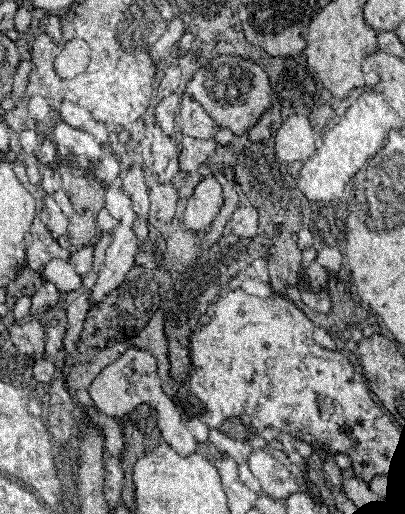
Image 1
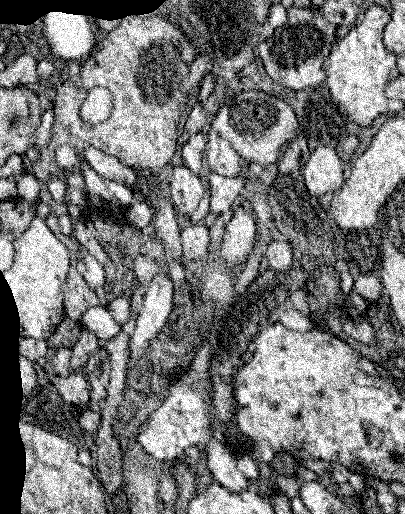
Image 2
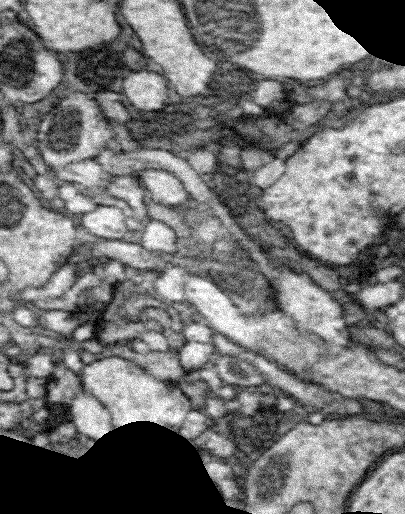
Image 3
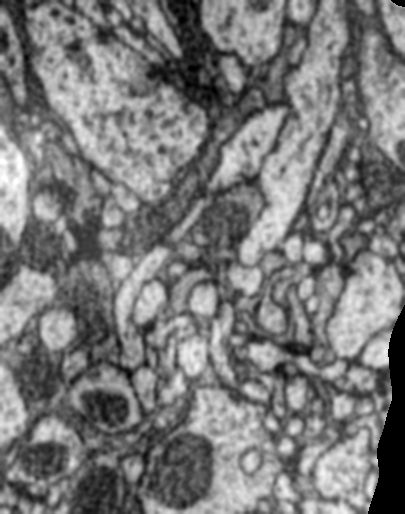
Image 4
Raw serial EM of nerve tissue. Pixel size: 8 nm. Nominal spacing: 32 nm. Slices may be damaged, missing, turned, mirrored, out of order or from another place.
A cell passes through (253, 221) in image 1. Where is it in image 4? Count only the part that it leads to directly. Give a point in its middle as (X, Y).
(120, 268)

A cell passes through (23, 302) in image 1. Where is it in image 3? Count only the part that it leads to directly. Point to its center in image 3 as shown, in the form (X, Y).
(216, 407)

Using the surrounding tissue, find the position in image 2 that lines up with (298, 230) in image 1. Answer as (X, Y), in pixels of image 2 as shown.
(334, 261)

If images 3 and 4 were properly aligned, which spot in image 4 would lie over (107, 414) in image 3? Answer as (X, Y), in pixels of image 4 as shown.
(383, 332)

